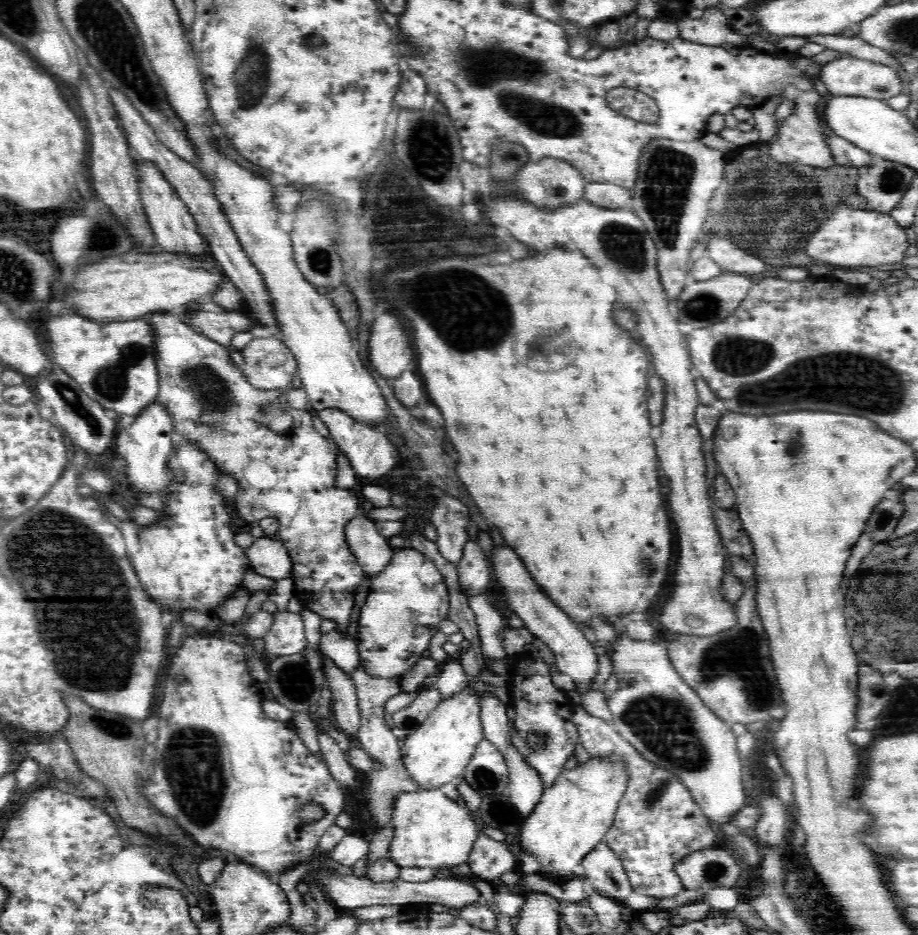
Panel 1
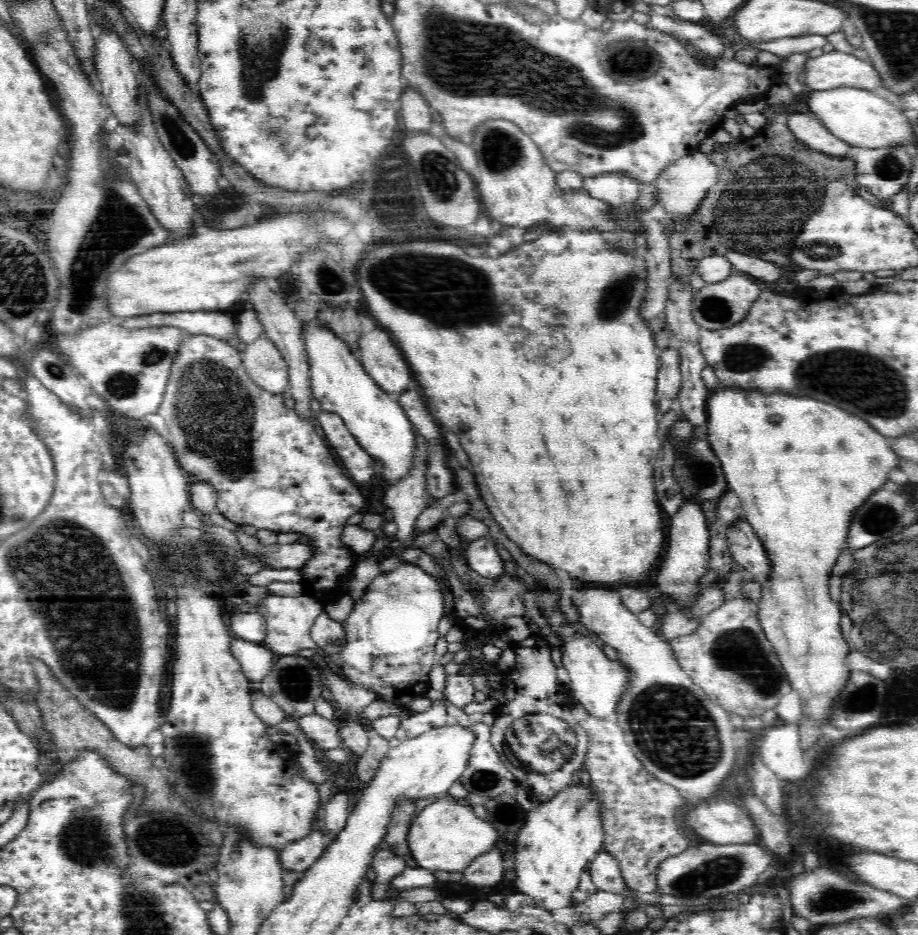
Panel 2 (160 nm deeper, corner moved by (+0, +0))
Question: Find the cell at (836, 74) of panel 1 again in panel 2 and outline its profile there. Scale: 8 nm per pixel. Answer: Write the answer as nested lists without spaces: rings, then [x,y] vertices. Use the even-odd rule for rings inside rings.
[[[836,50],[809,58],[805,70],[805,84],[816,91],[843,88],[882,93],[885,88],[871,62]]]

